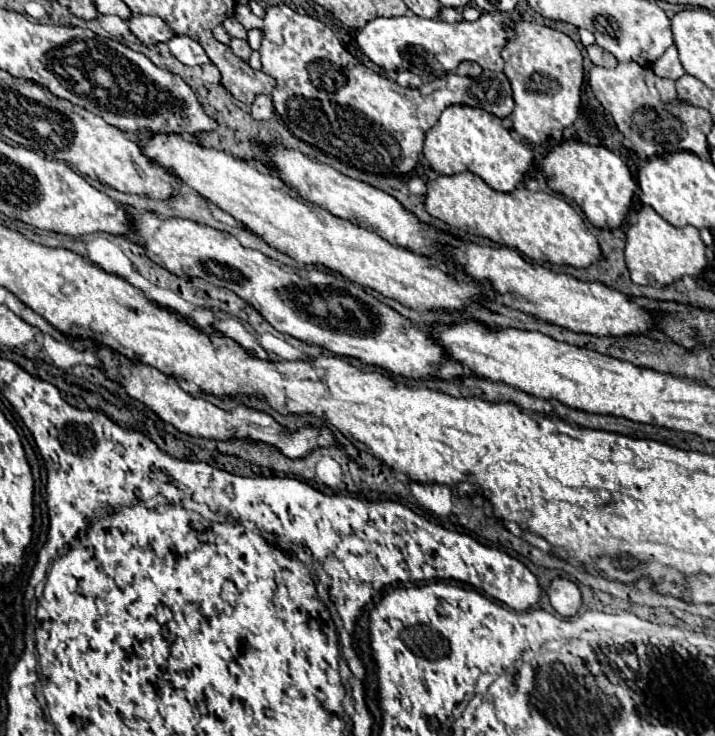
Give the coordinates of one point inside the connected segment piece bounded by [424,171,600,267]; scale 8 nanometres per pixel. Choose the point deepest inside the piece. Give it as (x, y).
(544, 227)

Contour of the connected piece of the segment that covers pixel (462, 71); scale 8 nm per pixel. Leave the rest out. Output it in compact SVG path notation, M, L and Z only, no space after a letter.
M464 61L458 65L456 69L458 75L468 75L468 77L478 77L482 73L482 67L478 63L472 63L472 61Z

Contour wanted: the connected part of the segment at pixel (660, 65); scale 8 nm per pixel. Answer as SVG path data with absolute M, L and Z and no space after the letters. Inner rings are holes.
M672 45L666 49L666 53L656 61L652 63L652 71L658 75L658 77L666 77L666 79L680 79L686 71L678 59L678 49Z

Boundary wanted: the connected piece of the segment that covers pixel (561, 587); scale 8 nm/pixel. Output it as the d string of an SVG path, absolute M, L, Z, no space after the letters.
M558 577L550 583L548 597L550 597L550 603L556 609L556 613L562 617L576 615L582 605L582 595L580 595L578 585L574 581L562 579L562 577Z

